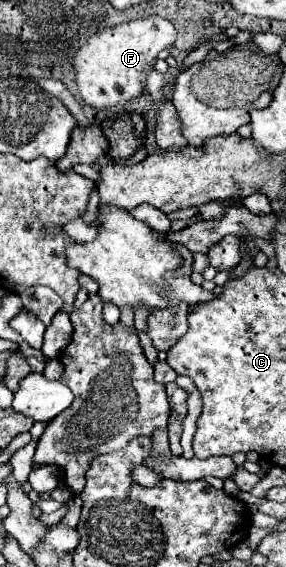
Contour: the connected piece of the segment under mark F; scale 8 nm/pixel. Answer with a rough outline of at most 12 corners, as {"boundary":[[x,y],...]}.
{"boundary":[[172,21],[104,29],[74,57],[84,101],[116,109],[146,93]]}

